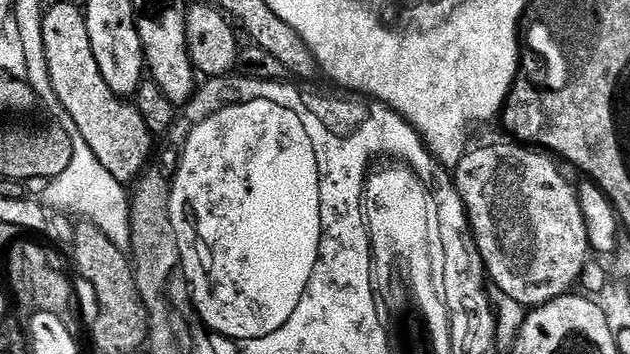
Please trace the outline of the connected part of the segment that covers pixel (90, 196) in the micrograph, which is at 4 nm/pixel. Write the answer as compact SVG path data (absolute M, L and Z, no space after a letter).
M72 133L70 135L72 142L71 161L67 164L67 169L63 173L55 176L48 181L39 196L40 203L49 210L55 209L61 212L75 212L77 217L84 221L89 221L98 228L112 244L119 249L126 249L130 244L130 206L126 185L118 182L107 170L103 164L91 153L91 148L87 142L83 141L81 135Z

